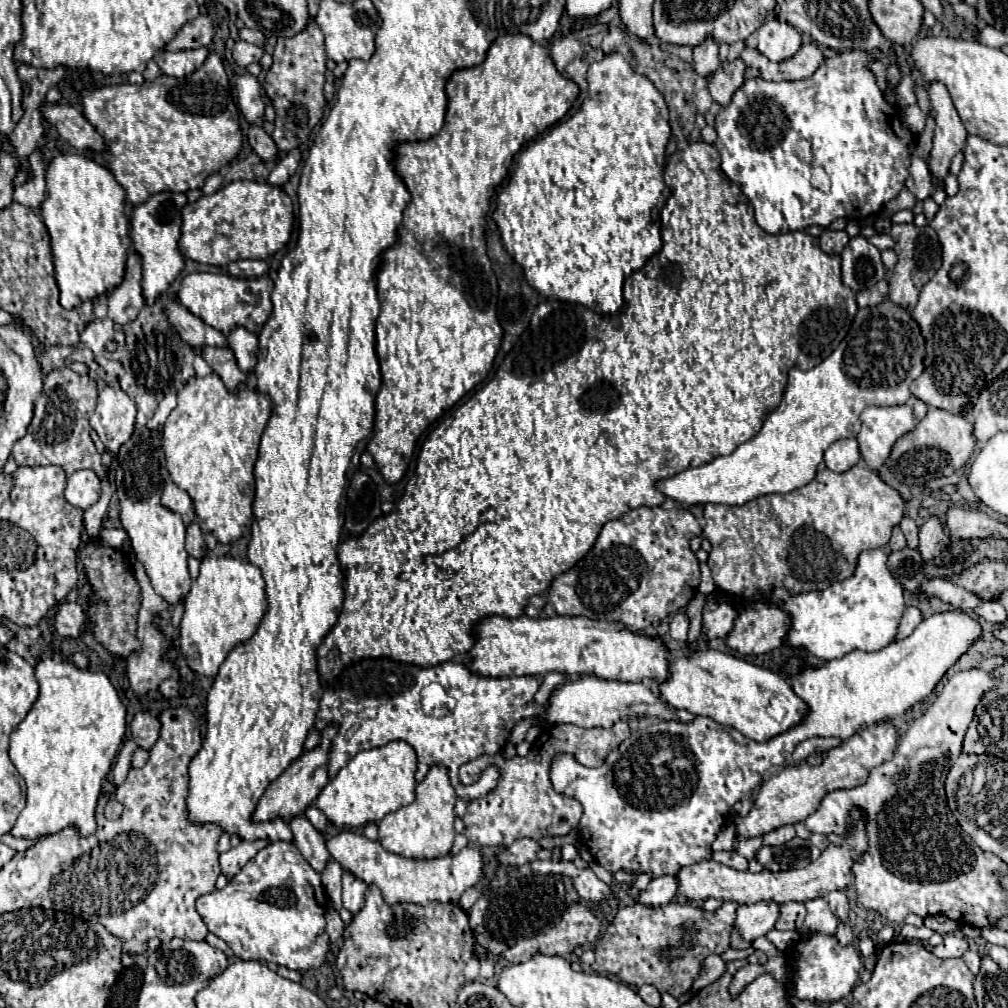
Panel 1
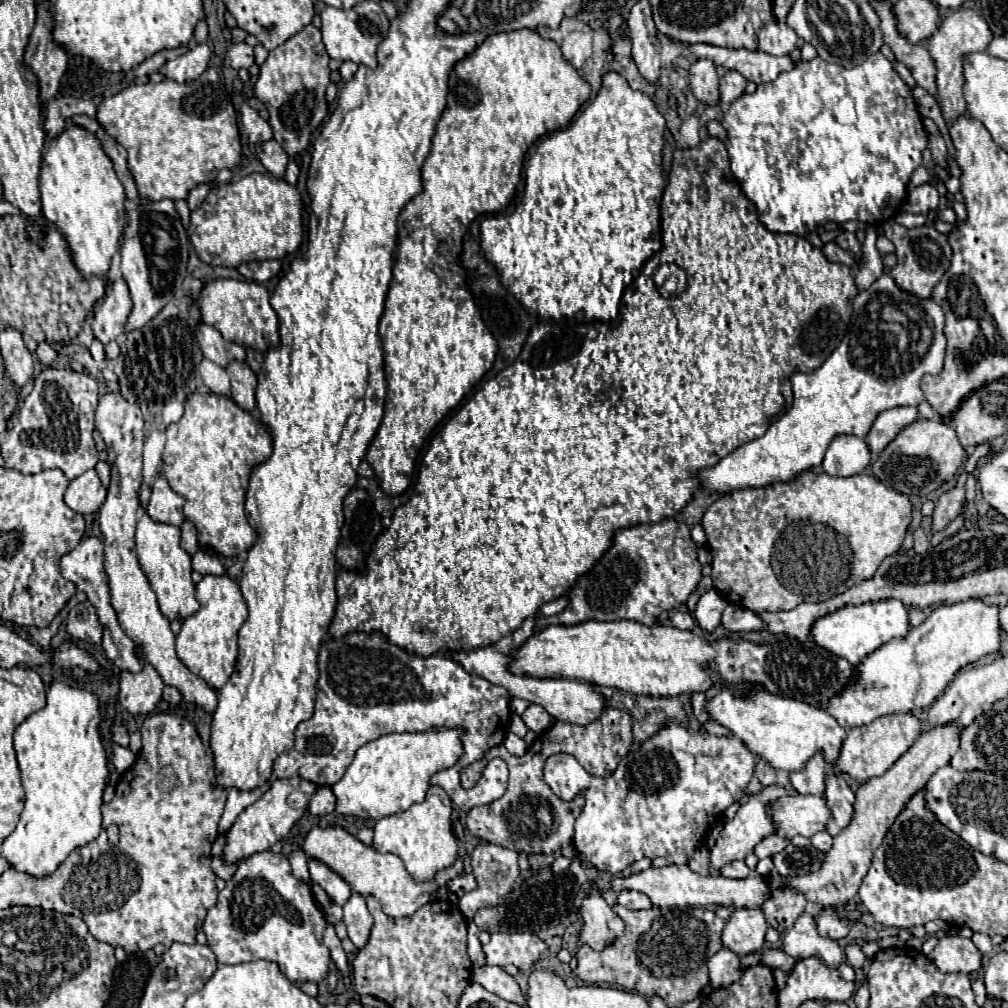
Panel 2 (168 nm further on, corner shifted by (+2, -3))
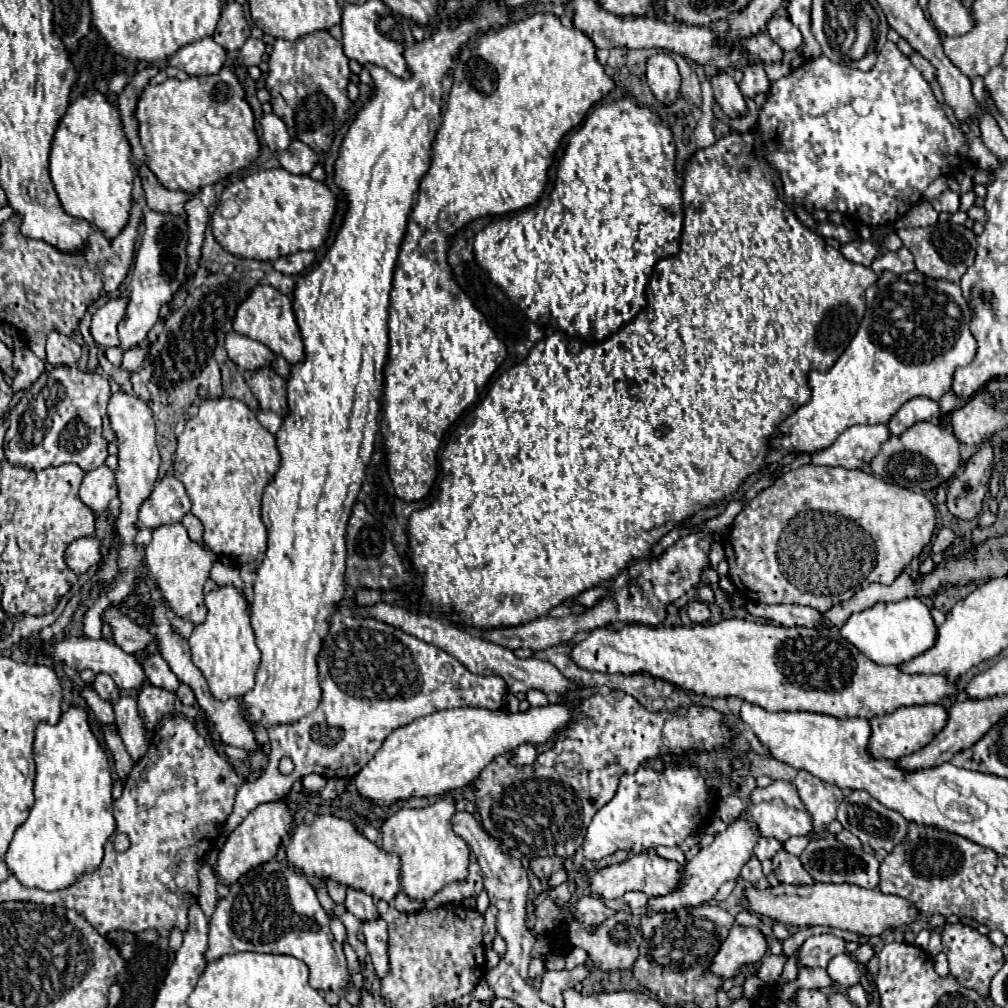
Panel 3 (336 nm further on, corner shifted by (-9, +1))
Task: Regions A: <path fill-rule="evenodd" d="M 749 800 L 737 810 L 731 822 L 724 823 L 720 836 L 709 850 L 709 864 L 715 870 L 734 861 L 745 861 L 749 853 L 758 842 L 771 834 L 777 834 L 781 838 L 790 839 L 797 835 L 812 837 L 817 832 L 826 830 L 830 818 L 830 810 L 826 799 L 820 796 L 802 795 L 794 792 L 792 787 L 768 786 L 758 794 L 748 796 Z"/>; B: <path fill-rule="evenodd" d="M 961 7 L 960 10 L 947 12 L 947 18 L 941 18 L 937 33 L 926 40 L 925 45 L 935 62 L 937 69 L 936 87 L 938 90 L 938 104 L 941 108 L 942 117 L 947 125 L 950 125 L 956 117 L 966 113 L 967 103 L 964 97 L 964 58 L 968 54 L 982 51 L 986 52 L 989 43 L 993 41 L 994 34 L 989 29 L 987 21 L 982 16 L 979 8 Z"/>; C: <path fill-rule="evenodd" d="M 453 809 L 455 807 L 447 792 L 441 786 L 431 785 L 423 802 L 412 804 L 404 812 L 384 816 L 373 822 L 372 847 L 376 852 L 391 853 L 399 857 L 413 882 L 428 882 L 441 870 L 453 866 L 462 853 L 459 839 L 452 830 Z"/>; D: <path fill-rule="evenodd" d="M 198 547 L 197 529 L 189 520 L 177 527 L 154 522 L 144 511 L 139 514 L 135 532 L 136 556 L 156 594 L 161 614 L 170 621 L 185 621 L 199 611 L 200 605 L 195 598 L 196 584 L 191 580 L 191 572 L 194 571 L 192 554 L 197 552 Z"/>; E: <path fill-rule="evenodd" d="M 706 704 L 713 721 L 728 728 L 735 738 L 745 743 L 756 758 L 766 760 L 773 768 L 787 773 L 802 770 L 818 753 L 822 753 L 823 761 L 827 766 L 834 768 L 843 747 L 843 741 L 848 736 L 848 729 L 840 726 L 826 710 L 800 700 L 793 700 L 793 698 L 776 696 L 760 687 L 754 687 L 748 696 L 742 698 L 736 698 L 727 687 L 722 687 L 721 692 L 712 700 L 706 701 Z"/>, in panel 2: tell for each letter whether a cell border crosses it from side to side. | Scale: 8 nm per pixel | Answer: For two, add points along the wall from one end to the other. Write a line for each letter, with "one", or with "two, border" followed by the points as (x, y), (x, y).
A: two, border (797, 793), (785, 793), (779, 796), (765, 810), (772, 821), (774, 833)
B: one
C: one
D: two, border (178, 527), (179, 544), (191, 555)
E: one

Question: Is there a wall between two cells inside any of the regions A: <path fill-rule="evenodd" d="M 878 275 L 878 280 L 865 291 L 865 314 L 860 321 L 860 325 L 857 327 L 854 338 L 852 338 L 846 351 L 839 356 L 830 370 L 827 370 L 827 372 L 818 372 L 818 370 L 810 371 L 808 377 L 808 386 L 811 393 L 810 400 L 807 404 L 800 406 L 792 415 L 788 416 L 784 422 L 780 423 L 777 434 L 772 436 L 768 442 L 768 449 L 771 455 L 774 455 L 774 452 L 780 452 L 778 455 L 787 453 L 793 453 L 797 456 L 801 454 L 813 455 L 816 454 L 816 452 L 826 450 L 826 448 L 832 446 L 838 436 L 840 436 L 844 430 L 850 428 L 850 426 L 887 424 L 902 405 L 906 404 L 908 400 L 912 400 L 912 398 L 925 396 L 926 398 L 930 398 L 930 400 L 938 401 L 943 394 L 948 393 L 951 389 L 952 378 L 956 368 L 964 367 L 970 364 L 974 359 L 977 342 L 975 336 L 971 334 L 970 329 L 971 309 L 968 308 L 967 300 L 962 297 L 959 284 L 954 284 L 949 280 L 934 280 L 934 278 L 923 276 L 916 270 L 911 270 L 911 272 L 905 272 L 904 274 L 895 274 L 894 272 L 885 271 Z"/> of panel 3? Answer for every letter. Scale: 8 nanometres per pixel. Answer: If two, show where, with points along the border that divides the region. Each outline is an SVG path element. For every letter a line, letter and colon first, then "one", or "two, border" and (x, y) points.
A: one

